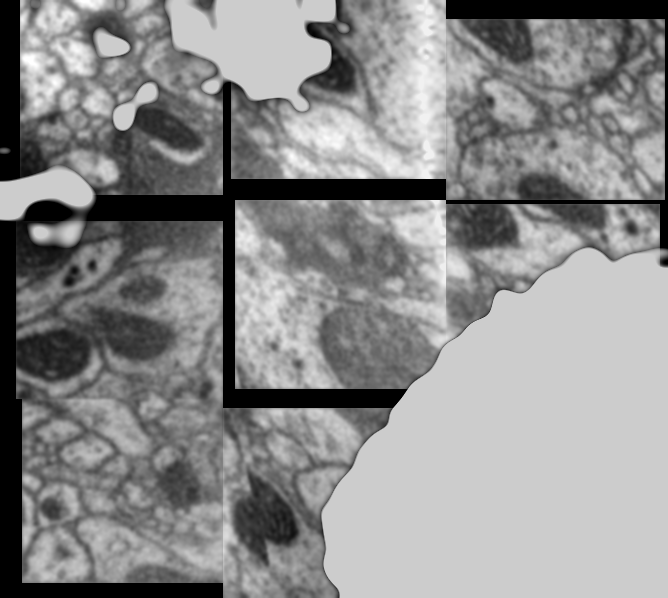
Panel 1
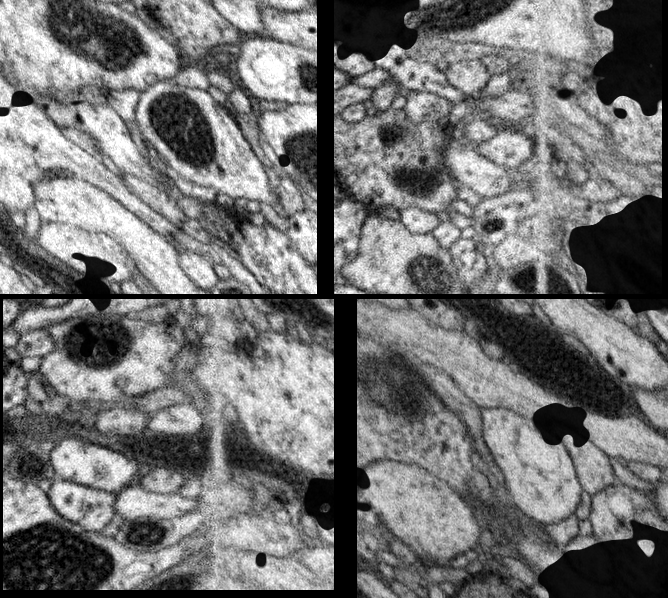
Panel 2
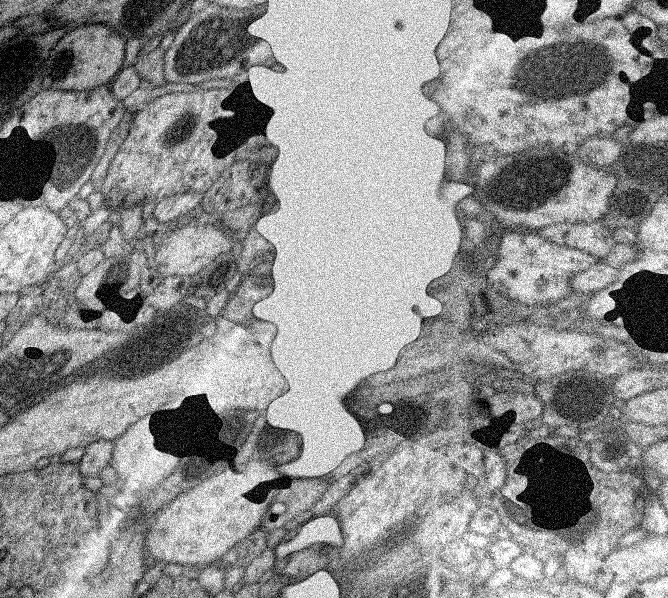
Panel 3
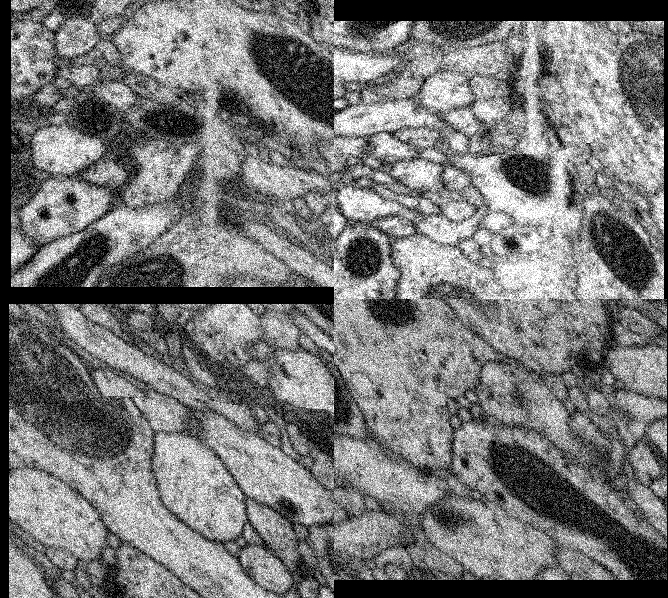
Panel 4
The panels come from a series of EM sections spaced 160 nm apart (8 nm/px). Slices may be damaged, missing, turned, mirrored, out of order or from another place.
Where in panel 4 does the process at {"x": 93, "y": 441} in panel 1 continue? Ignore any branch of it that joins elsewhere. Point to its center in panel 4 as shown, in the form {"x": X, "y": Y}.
{"x": 420, "y": 175}

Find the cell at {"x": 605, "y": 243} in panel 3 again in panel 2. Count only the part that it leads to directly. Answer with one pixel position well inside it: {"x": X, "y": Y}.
{"x": 136, "y": 503}

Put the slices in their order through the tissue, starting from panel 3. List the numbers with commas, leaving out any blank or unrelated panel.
3, 2, 4, 1

